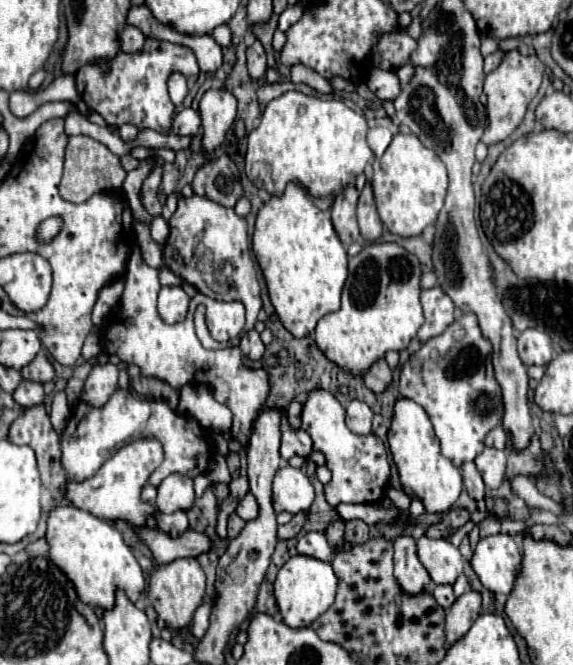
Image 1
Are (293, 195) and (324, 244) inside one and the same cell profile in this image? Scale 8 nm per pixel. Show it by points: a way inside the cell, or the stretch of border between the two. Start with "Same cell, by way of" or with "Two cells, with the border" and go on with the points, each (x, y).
Same cell, by way of (304, 215), (317, 241)

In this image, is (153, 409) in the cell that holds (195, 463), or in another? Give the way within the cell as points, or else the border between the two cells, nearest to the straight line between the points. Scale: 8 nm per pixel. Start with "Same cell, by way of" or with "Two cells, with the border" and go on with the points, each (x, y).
Same cell, by way of (187, 463)

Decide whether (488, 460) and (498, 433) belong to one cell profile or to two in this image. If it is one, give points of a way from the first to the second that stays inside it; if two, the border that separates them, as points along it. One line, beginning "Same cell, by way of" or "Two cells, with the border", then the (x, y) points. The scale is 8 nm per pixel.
Two cells, with the border (485, 447), (498, 448), (498, 450), (508, 449)

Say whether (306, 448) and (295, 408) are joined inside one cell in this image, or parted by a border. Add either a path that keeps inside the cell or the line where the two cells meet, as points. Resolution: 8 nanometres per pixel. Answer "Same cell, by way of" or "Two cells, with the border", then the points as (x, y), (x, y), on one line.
Two cells, with the border (284, 414), (287, 415), (288, 422), (290, 423), (290, 426), (292, 426), (292, 428), (301, 429)

